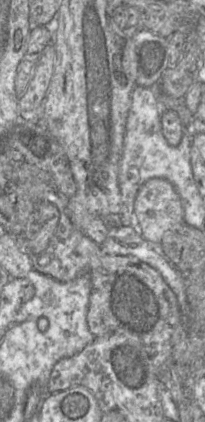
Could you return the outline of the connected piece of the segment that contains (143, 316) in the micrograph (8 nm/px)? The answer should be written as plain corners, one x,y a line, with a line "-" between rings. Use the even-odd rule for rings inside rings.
34,184
30,187
30,196
35,198
35,203
47,201
59,211
58,224
47,249
29,256
33,269
61,282
72,281
82,274
89,275
91,292
86,320
90,332
94,337
108,334
127,336
135,346
144,350
152,372
159,378
170,363
174,330
182,323
175,293
157,270
138,258
104,253
99,245
73,225
67,214
67,199
54,186

